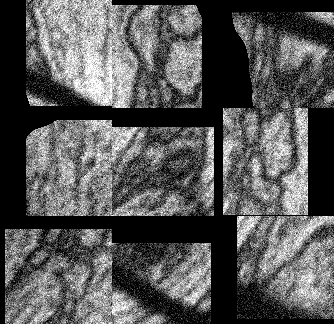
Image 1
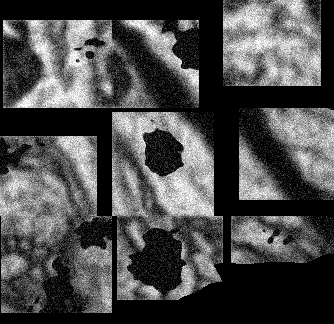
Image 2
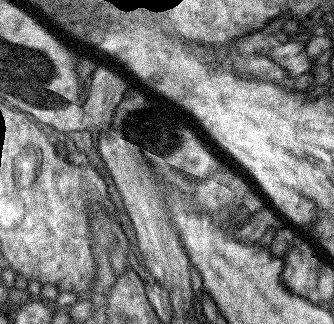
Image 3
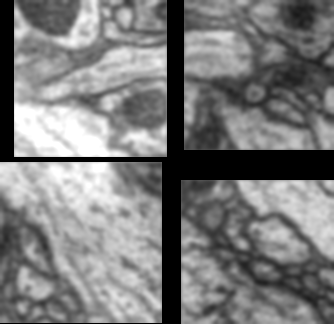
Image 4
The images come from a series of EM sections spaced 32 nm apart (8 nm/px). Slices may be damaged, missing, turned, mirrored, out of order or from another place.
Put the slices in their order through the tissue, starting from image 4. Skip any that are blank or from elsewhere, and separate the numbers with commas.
4, 1, 3, 2

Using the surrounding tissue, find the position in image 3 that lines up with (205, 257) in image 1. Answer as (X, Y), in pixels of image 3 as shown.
(142, 190)

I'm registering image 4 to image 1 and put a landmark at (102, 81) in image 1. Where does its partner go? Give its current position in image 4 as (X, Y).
(77, 189)

